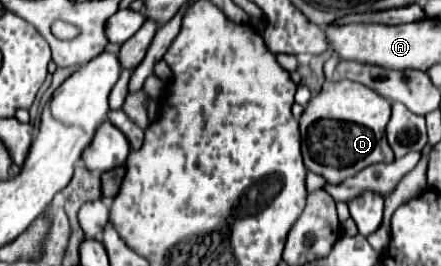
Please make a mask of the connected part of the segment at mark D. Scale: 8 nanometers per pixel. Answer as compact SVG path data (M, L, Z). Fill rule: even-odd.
M326 81L322 91L310 99L300 117L302 157L308 171L322 175L328 183L342 183L374 163L392 163L394 153L386 141L390 101L354 81Z

